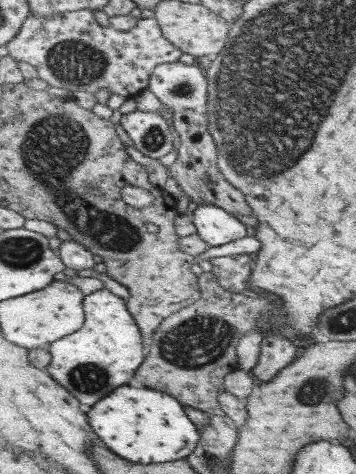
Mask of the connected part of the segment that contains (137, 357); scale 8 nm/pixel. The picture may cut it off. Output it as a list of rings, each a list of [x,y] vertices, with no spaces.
[[[104,287],[88,294],[84,303],[86,303],[84,307],[86,307],[88,319],[85,319],[85,324],[76,335],[68,335],[68,337],[52,343],[52,347],[50,347],[52,363],[50,363],[48,371],[52,371],[52,375],[56,375],[56,379],[60,379],[60,383],[64,383],[64,387],[68,387],[68,391],[72,391],[72,395],[80,395],[82,403],[96,405],[102,397],[112,393],[116,387],[126,385],[134,377],[136,369],[146,361],[144,359],[144,335],[123,296],[116,295],[108,288]]]

